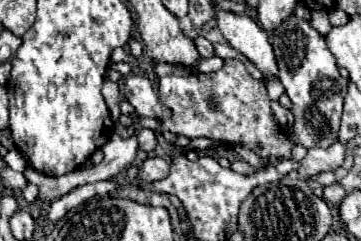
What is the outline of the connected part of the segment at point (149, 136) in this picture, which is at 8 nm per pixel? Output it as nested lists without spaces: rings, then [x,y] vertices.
[[[147,128],[139,130],[137,140],[139,140],[139,150],[143,150],[143,152],[151,152],[155,148],[155,142],[157,142],[155,140],[155,132],[153,130],[147,130]]]

